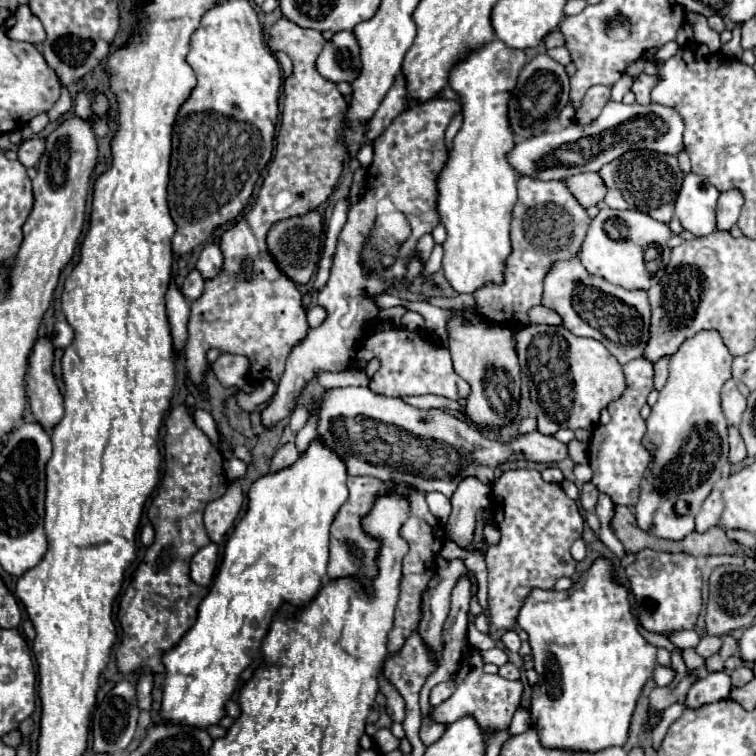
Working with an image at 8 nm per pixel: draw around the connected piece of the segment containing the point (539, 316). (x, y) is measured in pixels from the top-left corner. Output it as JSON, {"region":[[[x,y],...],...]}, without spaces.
{"region":[[[544,305],[532,307],[528,311],[528,315],[530,315],[532,323],[540,323],[540,325],[562,325],[562,317],[554,309],[548,309]]]}

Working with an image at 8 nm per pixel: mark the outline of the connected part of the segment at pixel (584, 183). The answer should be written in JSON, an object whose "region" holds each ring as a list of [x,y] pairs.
{"region":[[[578,173],[576,177],[568,177],[568,189],[582,207],[598,205],[608,191],[598,173]]]}

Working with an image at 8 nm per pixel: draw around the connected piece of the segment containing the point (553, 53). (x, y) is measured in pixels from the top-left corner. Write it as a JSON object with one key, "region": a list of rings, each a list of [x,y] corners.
{"region":[[[554,47],[554,49],[548,49],[546,55],[554,61],[558,61],[560,65],[568,65],[570,63],[570,53],[566,47]]]}

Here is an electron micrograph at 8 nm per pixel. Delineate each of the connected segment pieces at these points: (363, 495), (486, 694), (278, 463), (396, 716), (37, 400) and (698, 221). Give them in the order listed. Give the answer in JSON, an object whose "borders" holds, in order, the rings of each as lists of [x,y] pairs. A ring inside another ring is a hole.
{"borders":[[[[348,477],[348,489],[350,489],[350,497],[340,507],[340,511],[332,523],[332,529],[330,529],[328,577],[336,579],[336,577],[352,575],[352,577],[358,577],[362,583],[368,583],[376,575],[374,559],[376,559],[380,543],[362,531],[360,519],[370,511],[376,493],[382,493],[386,489],[386,485],[376,477]]],[[[470,651],[468,657],[462,661],[462,665],[454,677],[454,683],[456,683],[454,695],[448,701],[444,701],[442,705],[434,707],[430,713],[430,717],[436,723],[450,725],[450,723],[458,721],[460,717],[472,717],[472,719],[476,719],[476,723],[480,725],[480,729],[486,737],[490,737],[492,733],[506,731],[510,727],[510,721],[512,721],[516,709],[520,707],[520,699],[522,699],[522,691],[524,691],[524,683],[520,679],[510,681],[500,675],[484,673],[480,655],[476,651]]],[[[290,441],[290,443],[286,443],[286,445],[282,445],[282,447],[278,449],[278,453],[274,455],[274,459],[272,459],[272,463],[270,463],[270,469],[272,469],[272,471],[278,471],[278,469],[282,469],[282,467],[292,465],[296,459],[298,459],[298,449],[296,449],[294,441]]],[[[380,675],[378,677],[378,683],[380,683],[380,691],[386,695],[386,699],[388,699],[388,703],[386,703],[386,711],[388,711],[388,715],[392,717],[392,721],[396,721],[396,723],[402,723],[404,721],[404,715],[406,715],[406,711],[404,711],[404,699],[400,697],[400,693]]],[[[40,337],[34,345],[28,371],[28,397],[32,413],[44,429],[52,429],[64,415],[62,395],[52,373],[52,337]]],[[[686,173],[682,189],[676,199],[676,217],[682,227],[696,237],[704,237],[716,229],[716,201],[720,193],[706,179],[696,173]]]]}

